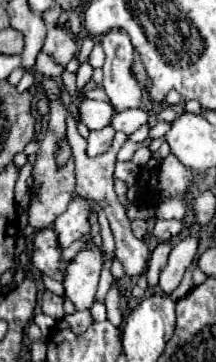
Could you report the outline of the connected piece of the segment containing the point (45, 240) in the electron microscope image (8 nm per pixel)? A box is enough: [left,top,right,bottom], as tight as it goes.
[32,227,64,281]

